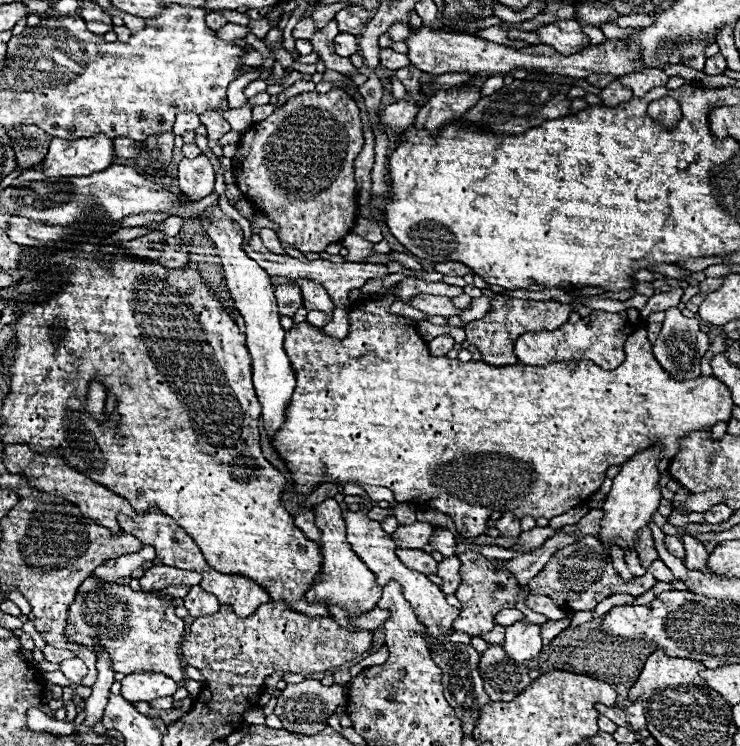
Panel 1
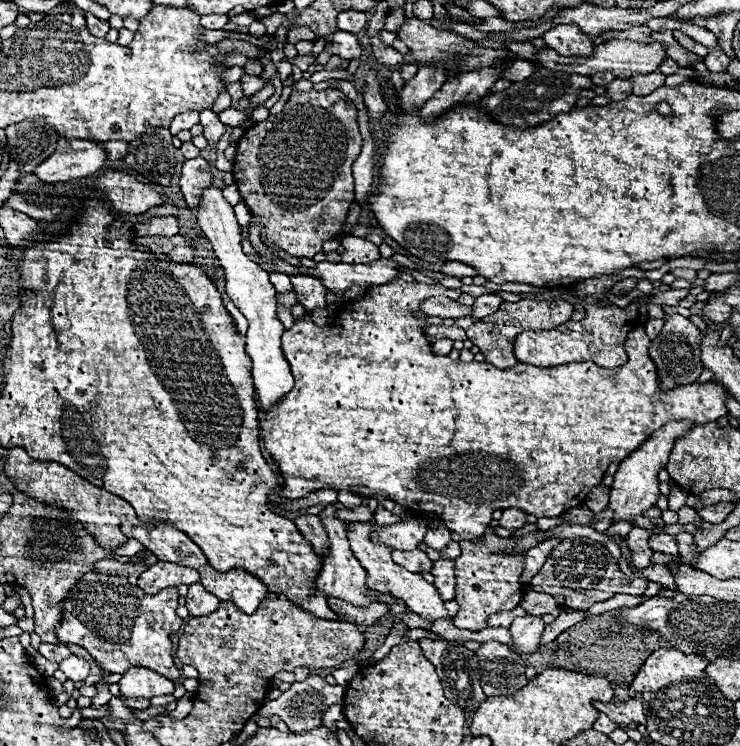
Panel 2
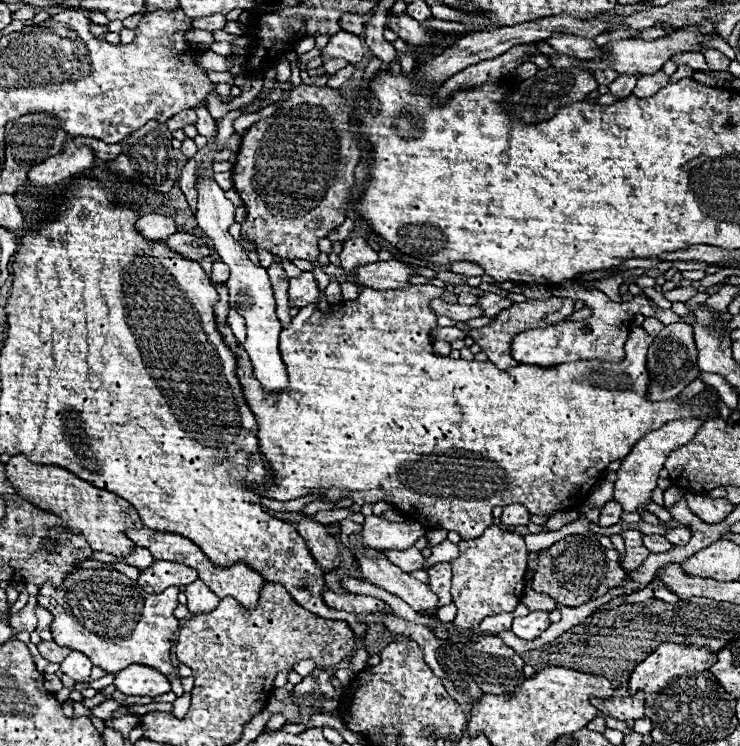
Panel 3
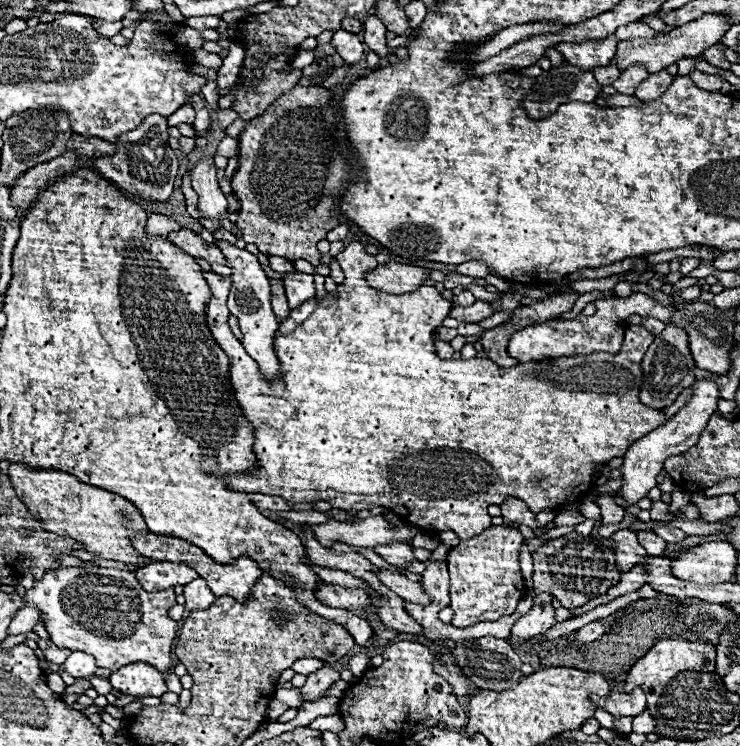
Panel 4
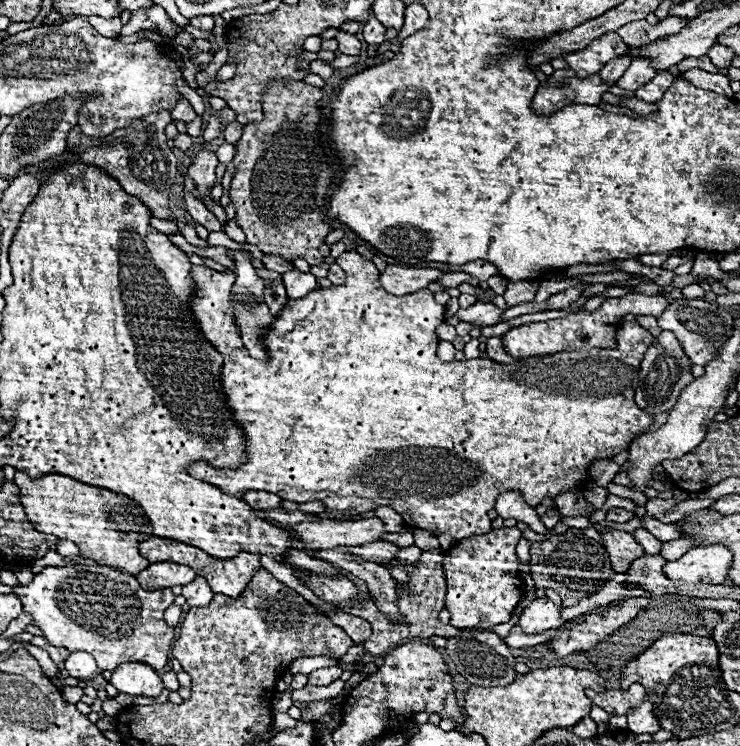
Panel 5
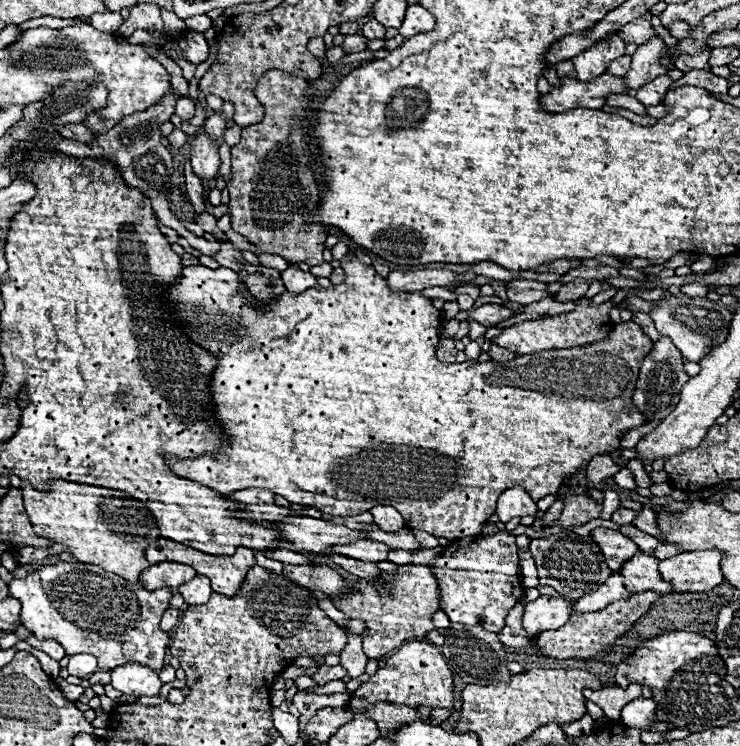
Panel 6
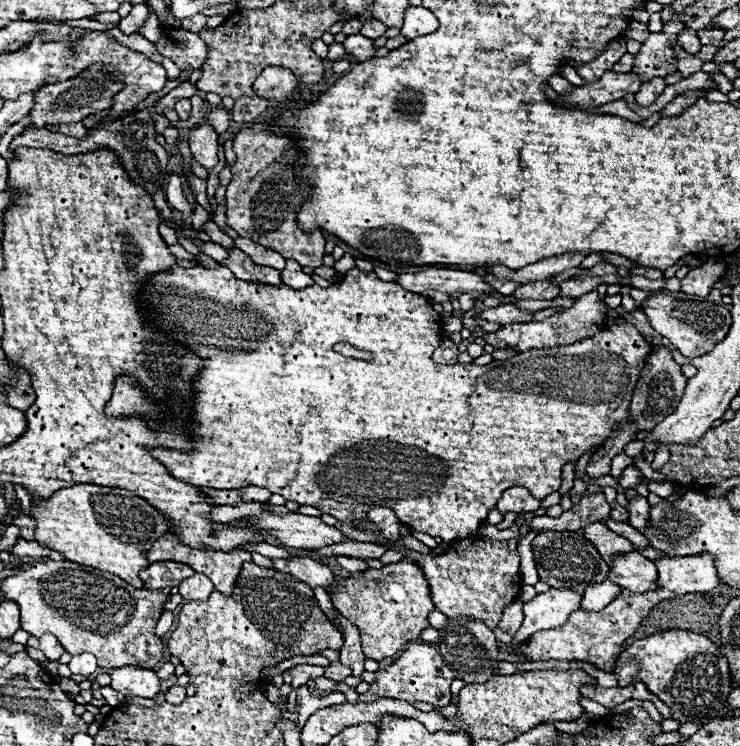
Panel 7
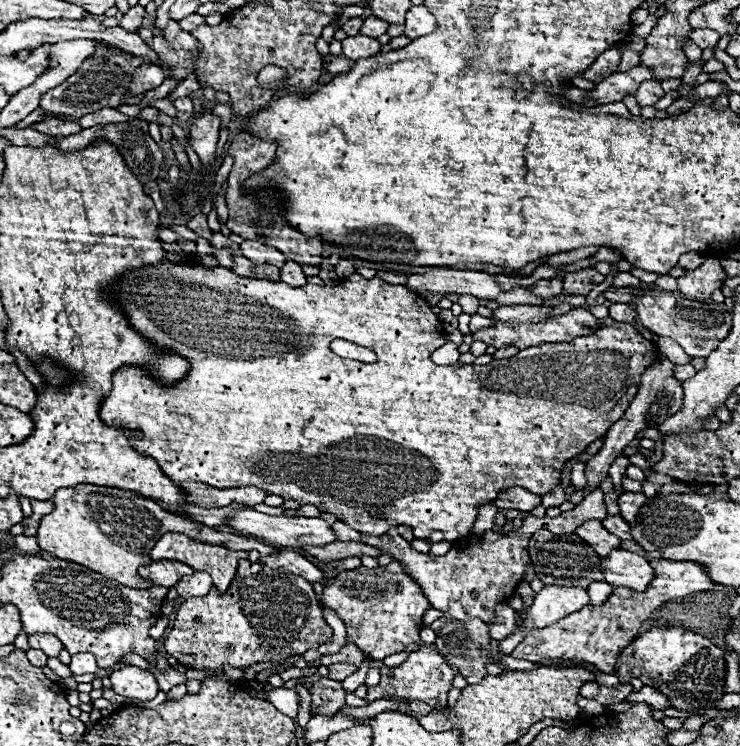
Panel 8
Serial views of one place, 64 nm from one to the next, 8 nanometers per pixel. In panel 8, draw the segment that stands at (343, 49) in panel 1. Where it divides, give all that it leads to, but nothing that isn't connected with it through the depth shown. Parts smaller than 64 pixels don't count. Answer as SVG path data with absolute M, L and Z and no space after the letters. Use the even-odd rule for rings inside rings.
M348 36L346 40L342 40L342 46L344 46L344 56L350 58L350 60L358 60L358 58L370 58L374 54L380 52L380 42L376 38L370 38L370 36Z

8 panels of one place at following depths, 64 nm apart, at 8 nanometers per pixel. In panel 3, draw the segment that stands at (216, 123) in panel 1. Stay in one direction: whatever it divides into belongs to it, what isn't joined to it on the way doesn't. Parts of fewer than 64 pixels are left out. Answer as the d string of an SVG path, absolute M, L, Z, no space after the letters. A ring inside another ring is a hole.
M198 106L194 108L198 112L198 134L206 136L206 138L212 138L216 134L216 120L210 116L210 112L204 108L204 106Z

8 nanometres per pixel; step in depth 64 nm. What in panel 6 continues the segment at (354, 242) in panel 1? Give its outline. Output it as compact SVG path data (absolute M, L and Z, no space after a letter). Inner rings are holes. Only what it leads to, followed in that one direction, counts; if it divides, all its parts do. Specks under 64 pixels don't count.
M342 258L342 268L346 272L346 280L338 286L330 288L308 288L302 294L290 294L288 290L268 304L252 304L238 292L246 288L240 284L238 274L228 268L210 270L206 266L188 266L182 270L180 278L176 278L166 288L166 298L174 308L174 318L180 324L188 324L192 328L192 340L202 344L212 356L218 356L218 368L214 368L214 380L210 380L210 394L214 404L214 416L222 424L224 440L230 444L222 446L216 454L198 456L190 460L178 460L176 456L166 456L166 464L178 476L186 476L198 484L206 484L220 494L230 494L242 488L266 488L274 494L284 496L292 504L312 506L324 514L332 516L356 516L368 512L374 506L394 506L408 528L424 530L436 538L456 540L462 536L478 536L488 522L488 516L496 510L498 496L512 486L522 486L526 492L538 502L548 494L556 494L564 482L564 478L574 476L582 464L588 464L596 454L610 454L620 446L622 436L644 424L644 418L632 404L634 384L638 380L640 362L650 352L652 342L634 322L616 324L606 340L578 346L578 348L558 348L558 350L544 350L534 354L516 356L510 362L476 362L466 360L462 364L444 364L438 362L434 352L438 346L438 332L442 324L442 312L434 308L430 298L424 298L420 292L394 292L388 288L386 280L378 276L372 266L364 266L358 258L348 262Z

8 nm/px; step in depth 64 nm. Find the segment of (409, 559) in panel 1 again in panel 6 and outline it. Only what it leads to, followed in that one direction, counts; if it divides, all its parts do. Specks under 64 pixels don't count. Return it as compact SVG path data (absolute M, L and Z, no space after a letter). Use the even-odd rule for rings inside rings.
M360 540L360 542L344 544L338 548L326 548L326 554L342 554L342 556L350 556L350 558L364 560L364 562L382 562L388 556L388 546L380 542Z

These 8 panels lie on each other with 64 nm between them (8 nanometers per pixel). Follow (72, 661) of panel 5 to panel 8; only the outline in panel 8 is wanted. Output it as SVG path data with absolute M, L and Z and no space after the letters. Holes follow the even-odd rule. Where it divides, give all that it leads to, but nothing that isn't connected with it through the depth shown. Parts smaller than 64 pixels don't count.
M82 652L82 654L76 654L72 656L72 662L70 662L70 670L74 674L94 674L98 670L96 666L96 658L88 652Z

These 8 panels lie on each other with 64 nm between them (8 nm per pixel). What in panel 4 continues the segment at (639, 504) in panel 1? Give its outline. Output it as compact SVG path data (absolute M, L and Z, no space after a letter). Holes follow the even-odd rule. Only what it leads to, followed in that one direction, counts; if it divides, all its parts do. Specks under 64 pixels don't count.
M706 378L706 380L696 380L692 386L692 396L690 400L678 410L678 414L674 414L666 424L662 424L660 428L648 432L646 436L638 438L628 452L624 454L624 464L622 464L622 498L626 498L628 502L636 504L640 498L644 498L654 486L656 486L656 476L662 470L662 464L666 458L670 456L678 456L686 450L690 450L696 442L700 432L706 428L708 420L712 414L716 414L716 406L720 400L720 388L714 382L714 378Z

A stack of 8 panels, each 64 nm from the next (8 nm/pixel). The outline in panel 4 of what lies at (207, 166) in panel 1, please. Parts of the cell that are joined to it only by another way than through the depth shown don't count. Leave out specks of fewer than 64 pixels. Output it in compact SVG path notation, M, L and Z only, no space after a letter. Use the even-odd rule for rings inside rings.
M188 174L182 178L182 190L184 190L184 196L186 196L186 208L188 208L190 216L198 220L200 218L200 212L198 212L198 194L192 190Z

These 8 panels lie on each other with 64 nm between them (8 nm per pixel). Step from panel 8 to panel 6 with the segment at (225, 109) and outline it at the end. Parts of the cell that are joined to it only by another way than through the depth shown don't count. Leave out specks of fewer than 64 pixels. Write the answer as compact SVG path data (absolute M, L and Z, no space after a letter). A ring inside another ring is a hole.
M215 112L209 116L206 119L204 129L214 139L221 137L226 129L226 119L223 114Z

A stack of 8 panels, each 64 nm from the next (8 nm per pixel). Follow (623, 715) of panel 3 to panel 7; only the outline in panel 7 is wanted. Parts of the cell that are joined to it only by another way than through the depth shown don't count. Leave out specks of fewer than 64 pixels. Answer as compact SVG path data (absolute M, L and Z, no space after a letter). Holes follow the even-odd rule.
M582 686L582 696L590 698L594 702L600 702L610 710L610 714L616 714L614 708L626 700L632 698L634 686L618 686L618 688L602 688L602 686Z

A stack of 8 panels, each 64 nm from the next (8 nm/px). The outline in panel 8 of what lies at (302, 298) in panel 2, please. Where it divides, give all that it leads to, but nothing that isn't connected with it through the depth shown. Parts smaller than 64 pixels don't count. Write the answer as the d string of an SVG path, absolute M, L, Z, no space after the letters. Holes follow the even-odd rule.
M286 260L286 264L280 268L280 282L286 282L294 288L300 288L300 286L306 286L306 276L302 274L300 270L300 264L292 262L292 260Z

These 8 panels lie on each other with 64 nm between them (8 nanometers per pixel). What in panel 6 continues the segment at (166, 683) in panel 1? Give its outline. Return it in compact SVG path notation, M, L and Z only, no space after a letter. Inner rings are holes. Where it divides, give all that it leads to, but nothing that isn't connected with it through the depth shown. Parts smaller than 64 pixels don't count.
M124 664L110 672L112 686L122 694L132 696L158 696L162 688L162 680L152 668L142 664Z

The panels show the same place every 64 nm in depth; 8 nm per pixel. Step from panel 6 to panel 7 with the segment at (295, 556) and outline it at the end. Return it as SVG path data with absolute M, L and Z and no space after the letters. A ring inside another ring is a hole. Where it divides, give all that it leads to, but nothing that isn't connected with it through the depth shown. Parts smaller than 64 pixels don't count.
M266 542L264 544L244 544L244 546L238 546L238 548L246 548L248 552L258 552L266 558L288 558L290 556L284 548L272 546L272 544L266 544Z

